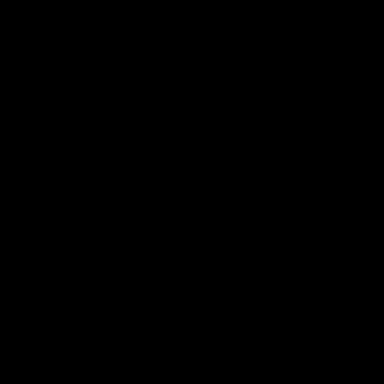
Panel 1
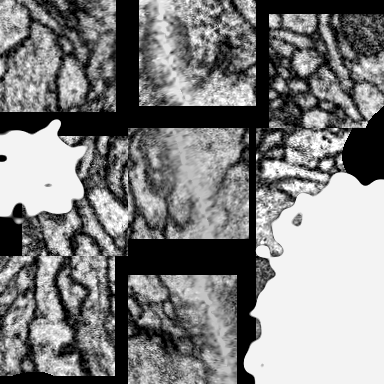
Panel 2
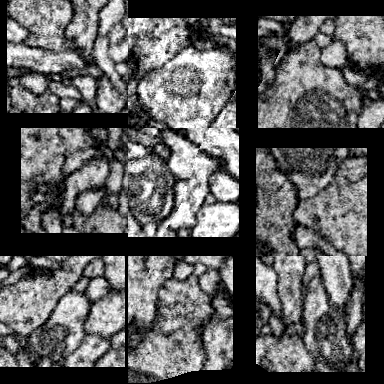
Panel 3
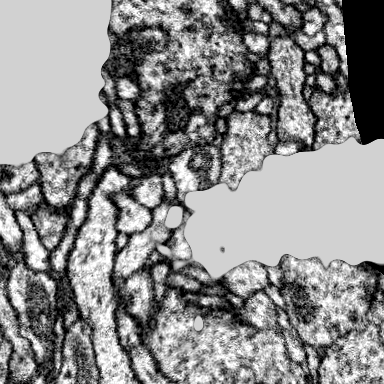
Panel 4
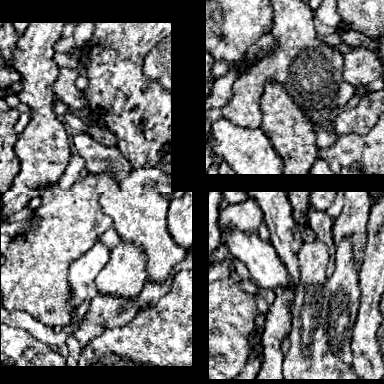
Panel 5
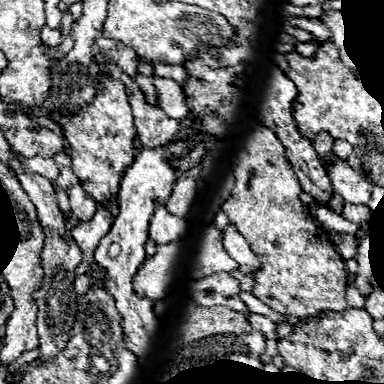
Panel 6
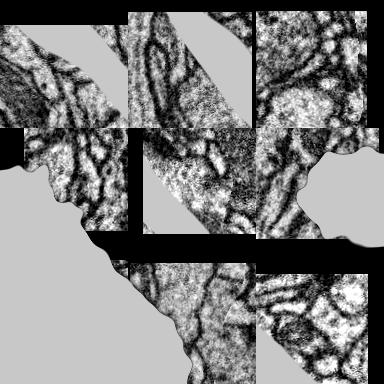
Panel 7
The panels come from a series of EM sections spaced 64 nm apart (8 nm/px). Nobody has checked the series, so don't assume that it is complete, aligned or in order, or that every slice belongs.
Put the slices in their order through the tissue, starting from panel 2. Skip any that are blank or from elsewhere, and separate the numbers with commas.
2, 7, 4, 6, 5, 3

